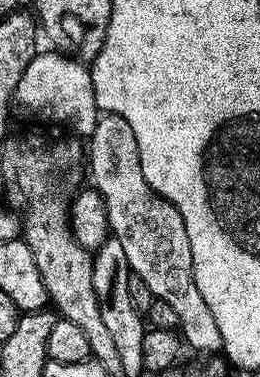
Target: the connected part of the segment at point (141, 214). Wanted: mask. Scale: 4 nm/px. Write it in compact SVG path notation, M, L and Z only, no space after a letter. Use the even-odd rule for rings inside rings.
M99 114L96 129L88 136L88 167L89 163L93 190L104 197L108 209L110 234L124 248L132 274L148 285L155 299L165 301L175 311L178 331L189 350L191 347L194 351L221 352L222 338L216 317L208 313L208 305L204 305L204 297L200 297L200 289L196 289L192 245L188 245L184 219L174 205L144 181L140 149L136 149L132 125L128 125L124 117Z

